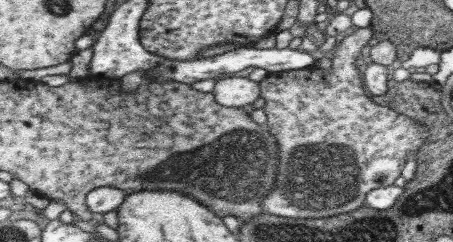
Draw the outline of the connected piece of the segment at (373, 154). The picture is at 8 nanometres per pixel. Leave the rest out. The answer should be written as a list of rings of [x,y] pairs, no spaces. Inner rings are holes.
[[[371,26],[358,28],[346,36],[333,49],[332,69],[306,67],[292,71],[270,72],[260,81],[260,97],[264,98],[262,110],[266,112],[265,127],[278,142],[278,177],[276,187],[260,199],[262,211],[280,217],[318,219],[348,213],[363,206],[370,190],[393,184],[401,175],[405,156],[413,150],[420,151],[428,143],[428,129],[419,126],[412,118],[388,106],[374,103],[362,89],[356,58],[362,57],[364,45],[374,41]],[[292,175],[292,181],[286,177]]]

